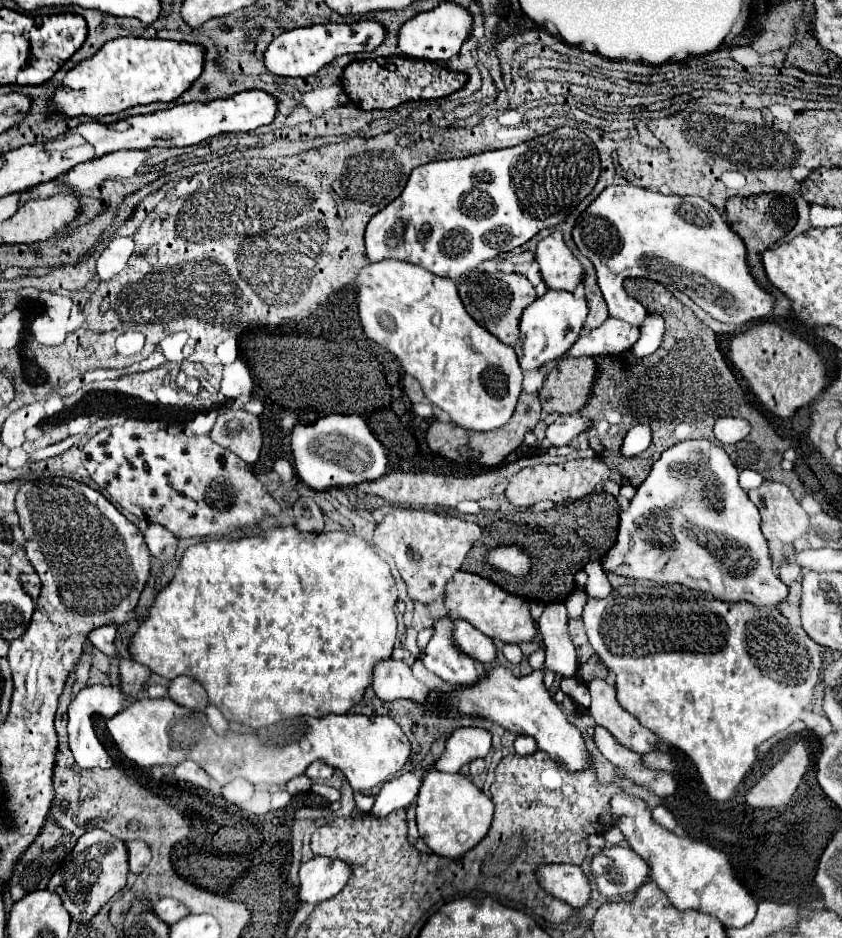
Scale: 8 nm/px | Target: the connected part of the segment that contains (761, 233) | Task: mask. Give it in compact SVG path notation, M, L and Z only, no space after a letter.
M772 193L752 195L752 197L730 197L726 201L726 219L728 219L728 225L736 231L736 235L746 245L746 261L748 261L752 277L758 281L762 289L766 289L772 295L772 287L768 285L764 267L762 267L762 253L794 227L796 223L794 201L788 195L772 195Z

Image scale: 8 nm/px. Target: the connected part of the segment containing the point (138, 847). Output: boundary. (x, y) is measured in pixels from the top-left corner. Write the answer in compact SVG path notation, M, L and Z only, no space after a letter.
M128 841L128 855L130 855L130 871L142 871L150 861L150 849L144 841Z

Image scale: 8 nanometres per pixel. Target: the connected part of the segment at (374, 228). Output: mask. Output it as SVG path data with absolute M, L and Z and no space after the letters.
M560 127L522 145L420 165L410 175L404 191L368 223L366 257L370 263L382 259L408 261L438 277L458 281L466 271L478 267L482 261L512 251L530 241L538 231L562 223L556 221L556 217L562 217L562 207L576 207L584 195L590 195L598 175L600 157L594 143L588 135L572 127Z

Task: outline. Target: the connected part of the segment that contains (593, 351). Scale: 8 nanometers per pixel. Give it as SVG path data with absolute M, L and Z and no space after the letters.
M608 317L608 321L602 327L594 329L592 333L580 335L578 341L570 349L570 355L574 355L574 357L620 355L620 353L632 349L632 345L638 341L638 337L640 337L638 327L618 321L614 317Z

